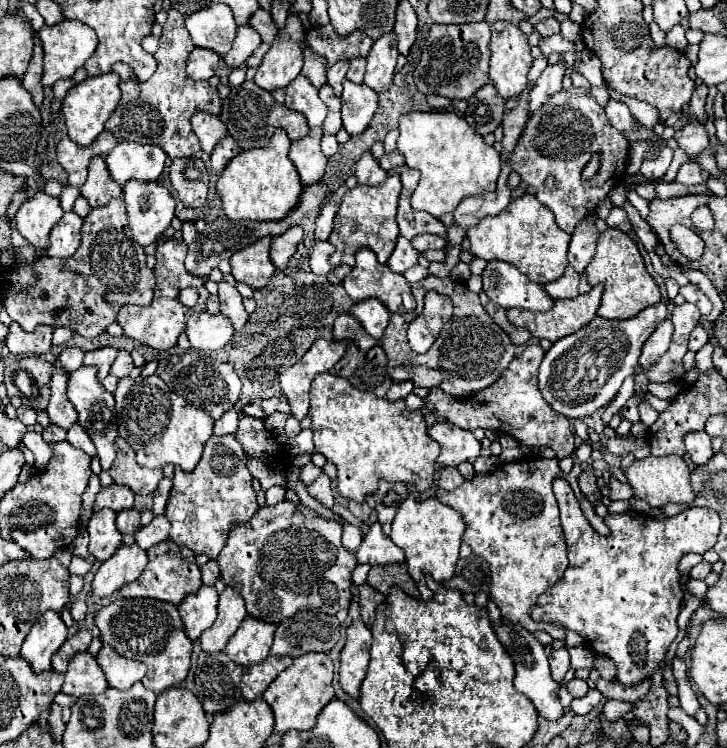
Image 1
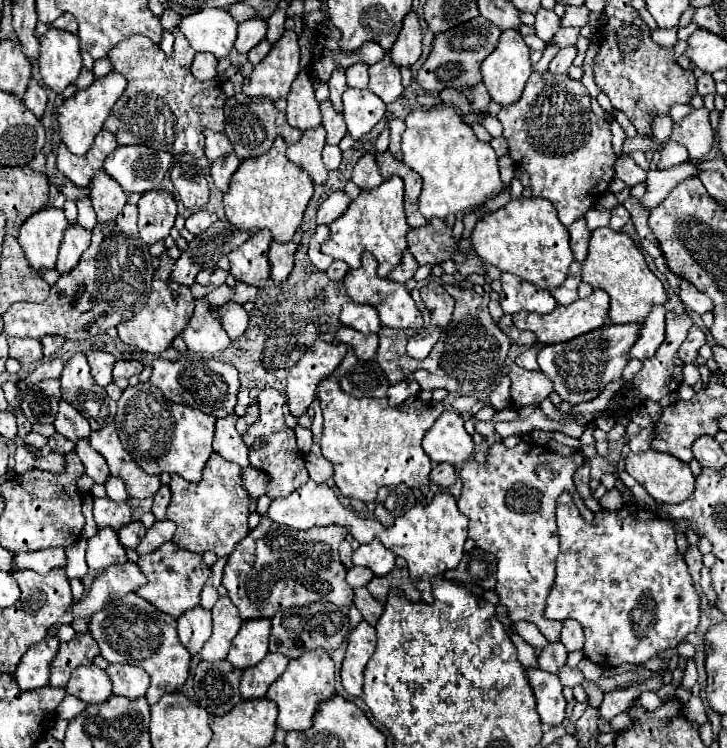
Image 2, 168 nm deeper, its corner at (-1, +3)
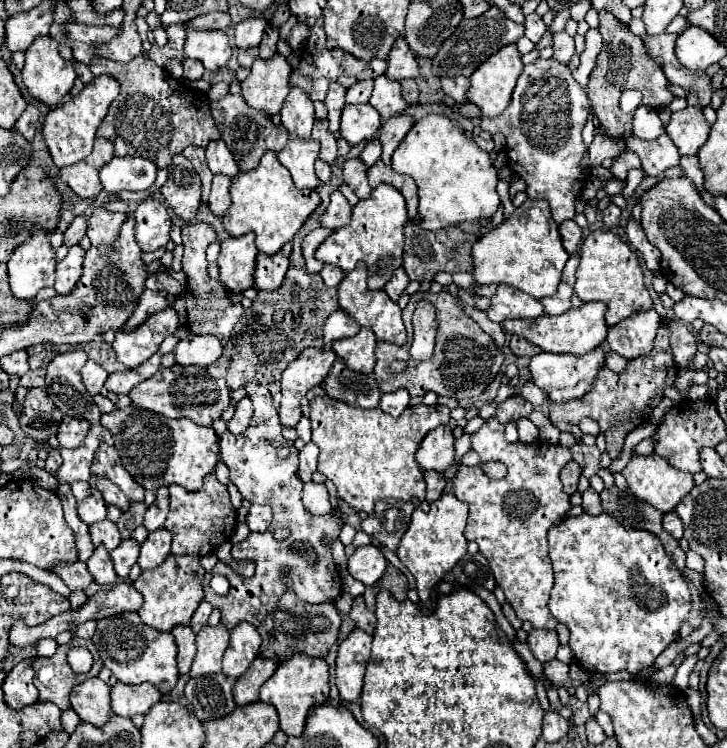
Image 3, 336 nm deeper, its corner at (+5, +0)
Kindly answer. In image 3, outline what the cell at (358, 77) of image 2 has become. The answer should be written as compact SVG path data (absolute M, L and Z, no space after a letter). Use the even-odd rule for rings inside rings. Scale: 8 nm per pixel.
M362 81L362 83L356 83L356 87L348 89L346 103L352 103L352 105L358 105L358 103L368 103L368 99L370 99L370 95L372 95L372 89L374 89L374 83L372 83L372 81Z

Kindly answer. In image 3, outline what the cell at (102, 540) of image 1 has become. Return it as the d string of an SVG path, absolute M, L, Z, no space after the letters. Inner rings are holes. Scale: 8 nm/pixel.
M104 547L94 549L94 553L86 565L88 565L88 571L94 575L96 583L100 583L100 585L114 585L116 583L118 575L116 575L116 571L110 563L110 555Z

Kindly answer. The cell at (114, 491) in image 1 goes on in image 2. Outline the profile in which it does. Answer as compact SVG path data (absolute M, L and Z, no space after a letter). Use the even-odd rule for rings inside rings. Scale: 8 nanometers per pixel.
M94 498L94 520L98 528L112 526L114 530L120 530L120 526L128 524L130 518L130 504L126 502L114 502L112 498Z

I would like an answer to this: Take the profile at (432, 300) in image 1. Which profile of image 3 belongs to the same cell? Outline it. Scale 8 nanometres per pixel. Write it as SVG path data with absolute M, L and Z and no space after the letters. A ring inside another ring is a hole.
M418 301L418 309L414 313L414 343L410 347L412 359L428 359L434 349L436 337L436 309L428 301Z

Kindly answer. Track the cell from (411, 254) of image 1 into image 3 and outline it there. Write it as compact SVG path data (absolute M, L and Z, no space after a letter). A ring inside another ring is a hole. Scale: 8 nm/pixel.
M400 267L400 269L396 269L396 271L394 271L394 275L390 277L390 281L386 283L384 291L388 293L388 297L390 297L392 301L398 301L398 299L400 299L400 295L404 293L404 289L408 287L408 283L410 283L410 279L408 279L408 275L404 273L404 269Z

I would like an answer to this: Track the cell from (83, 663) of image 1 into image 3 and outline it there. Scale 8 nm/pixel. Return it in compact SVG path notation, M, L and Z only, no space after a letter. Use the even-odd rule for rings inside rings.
M98 677L88 679L88 681L80 683L78 687L74 687L70 701L72 701L72 709L76 711L76 715L82 721L92 723L96 727L102 727L112 715L110 685L106 685Z

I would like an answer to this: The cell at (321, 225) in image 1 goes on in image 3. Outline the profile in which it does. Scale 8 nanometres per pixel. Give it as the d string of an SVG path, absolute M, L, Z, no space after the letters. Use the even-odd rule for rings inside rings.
M336 189L330 195L330 205L328 205L328 209L326 209L324 217L322 217L322 225L324 227L330 227L330 229L340 229L340 227L344 227L344 225L350 223L350 213L352 213L350 203Z

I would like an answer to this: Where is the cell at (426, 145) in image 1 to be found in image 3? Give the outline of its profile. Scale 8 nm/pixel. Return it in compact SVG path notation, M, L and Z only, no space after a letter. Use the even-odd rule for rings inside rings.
M428 115L414 123L392 155L392 169L414 179L420 197L418 217L426 231L438 231L464 221L490 219L500 205L496 193L498 175L488 153L472 139L466 139L462 129L444 115Z

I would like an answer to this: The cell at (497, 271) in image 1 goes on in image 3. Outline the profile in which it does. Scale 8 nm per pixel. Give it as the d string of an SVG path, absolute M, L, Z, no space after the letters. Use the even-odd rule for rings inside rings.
M500 285L490 299L490 309L486 313L494 323L502 323L506 319L536 319L544 313L544 307L538 299L514 287Z

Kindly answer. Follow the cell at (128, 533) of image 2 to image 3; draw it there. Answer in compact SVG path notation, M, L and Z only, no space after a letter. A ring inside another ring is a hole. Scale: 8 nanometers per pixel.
M128 539L128 541L122 541L122 543L120 543L112 553L110 553L118 577L122 577L122 579L128 577L132 565L134 565L136 559L138 559L138 551L140 551L138 541Z

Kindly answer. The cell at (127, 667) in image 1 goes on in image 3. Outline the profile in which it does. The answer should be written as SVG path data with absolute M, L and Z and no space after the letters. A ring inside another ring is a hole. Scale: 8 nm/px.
M116 683L112 687L112 711L120 717L134 717L134 715L146 715L152 705L156 705L162 699L160 691L152 683L142 685L124 685Z

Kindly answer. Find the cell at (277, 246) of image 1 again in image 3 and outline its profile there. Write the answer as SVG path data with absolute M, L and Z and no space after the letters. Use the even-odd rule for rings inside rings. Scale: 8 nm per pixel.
M288 249L278 251L276 255L264 255L258 253L256 257L256 271L254 271L254 285L256 289L278 289L284 281L284 275L288 271Z

